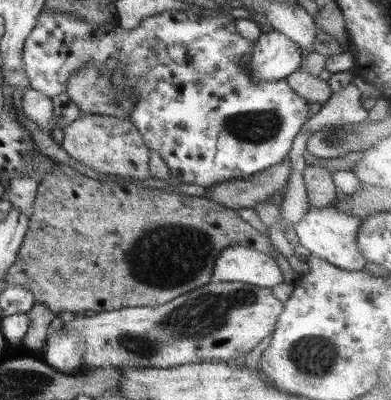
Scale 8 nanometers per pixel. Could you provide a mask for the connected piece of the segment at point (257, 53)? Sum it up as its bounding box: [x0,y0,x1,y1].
[249,28,302,82]

